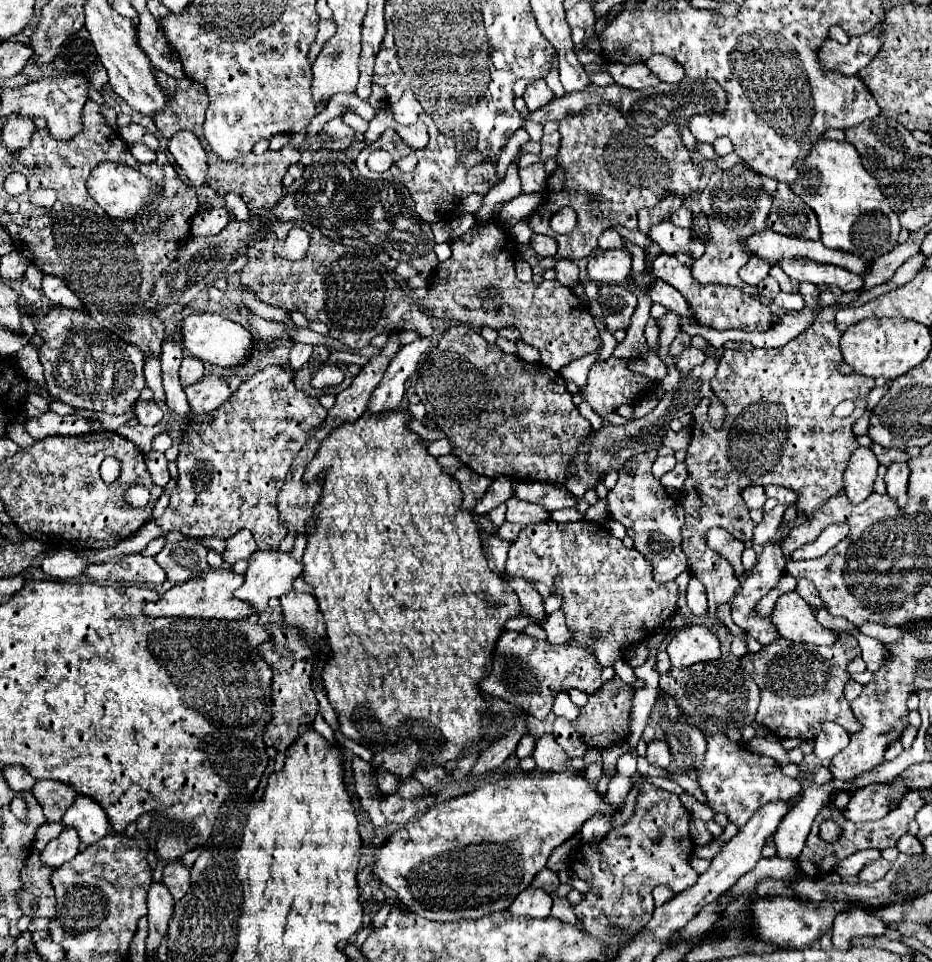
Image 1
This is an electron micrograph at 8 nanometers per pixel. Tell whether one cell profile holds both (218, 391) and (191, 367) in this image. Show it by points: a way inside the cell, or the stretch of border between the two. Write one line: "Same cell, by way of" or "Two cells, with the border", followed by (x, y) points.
Two cells, with the border (184, 387), (199, 382), (205, 376)

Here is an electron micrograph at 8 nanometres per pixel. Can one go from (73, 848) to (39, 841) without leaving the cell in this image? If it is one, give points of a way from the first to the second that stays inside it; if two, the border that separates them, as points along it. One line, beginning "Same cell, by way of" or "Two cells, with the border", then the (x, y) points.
Two cells, with the border (41, 850), (46, 847), (46, 844), (48, 844), (50, 840), (57, 838), (62, 833), (62, 830), (64, 830), (65, 827)

